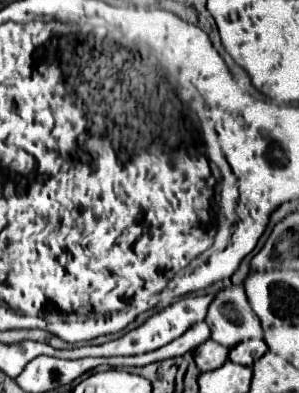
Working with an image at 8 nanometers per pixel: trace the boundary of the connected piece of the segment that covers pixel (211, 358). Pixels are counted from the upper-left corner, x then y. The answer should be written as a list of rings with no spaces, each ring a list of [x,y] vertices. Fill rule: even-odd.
[[[207,340],[193,350],[195,362],[201,372],[209,372],[209,370],[215,370],[217,366],[221,366],[227,360],[227,354],[229,354],[229,348],[215,344],[213,340]]]

